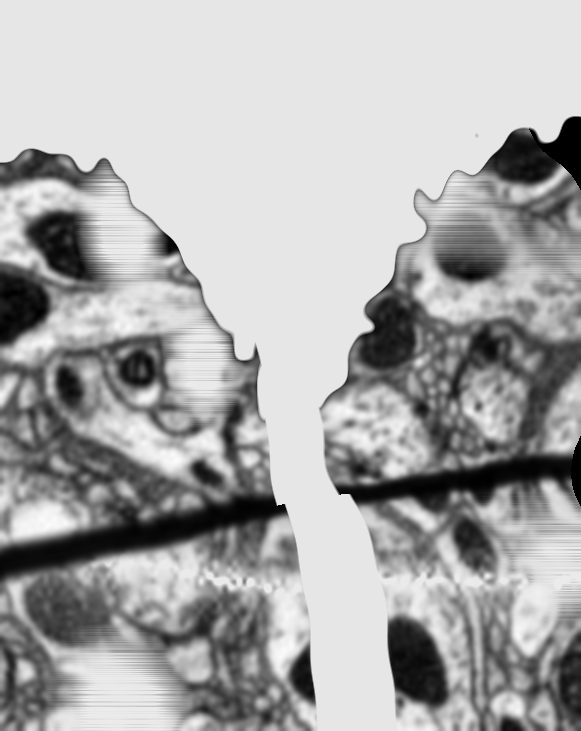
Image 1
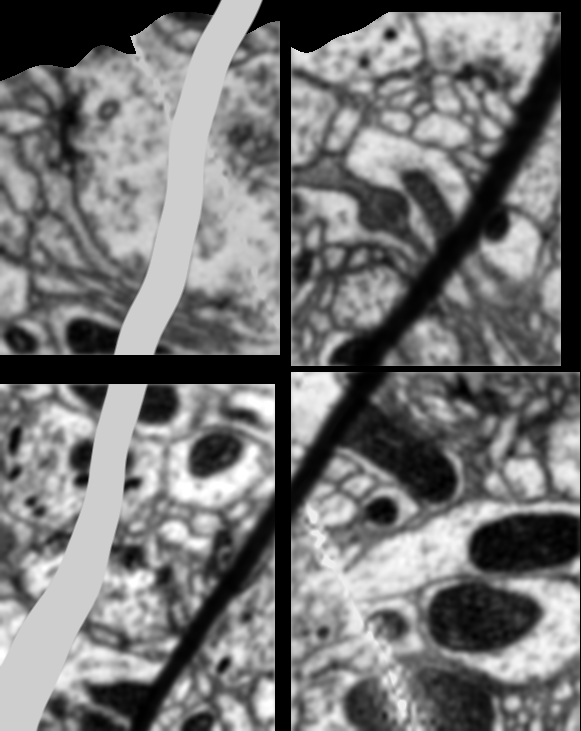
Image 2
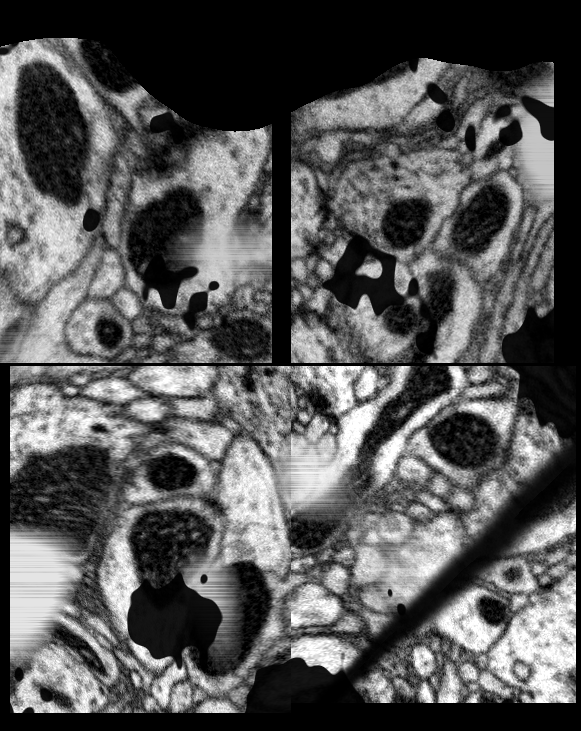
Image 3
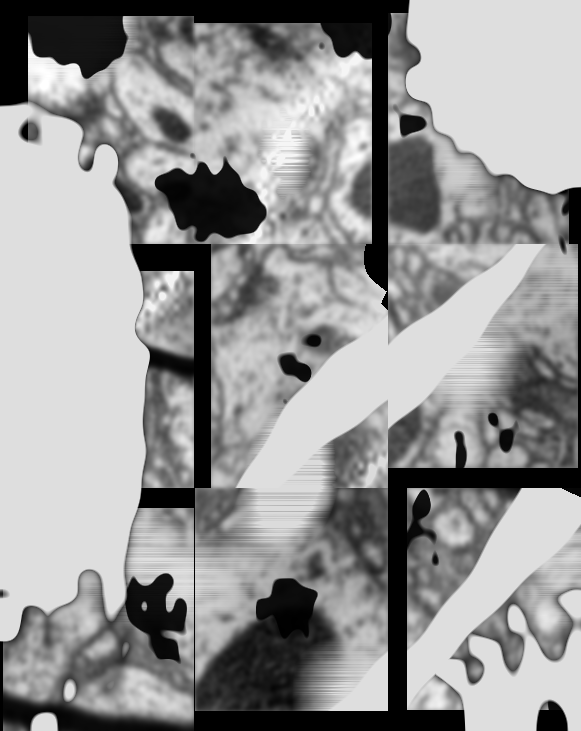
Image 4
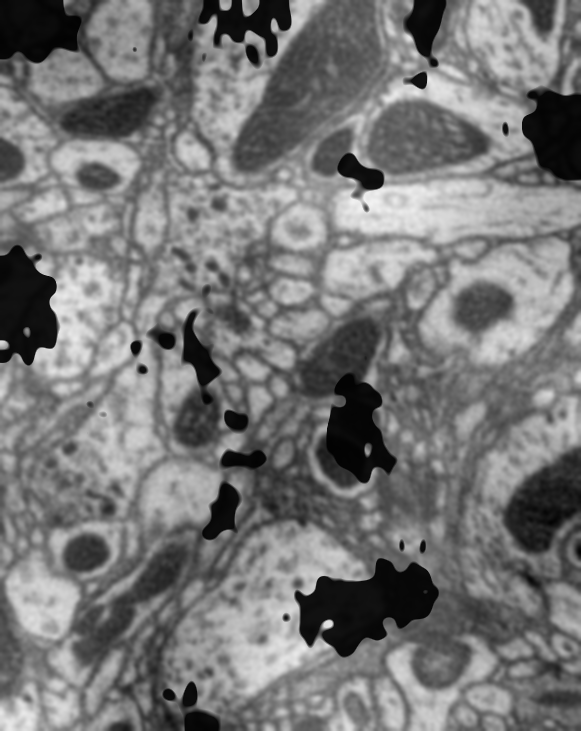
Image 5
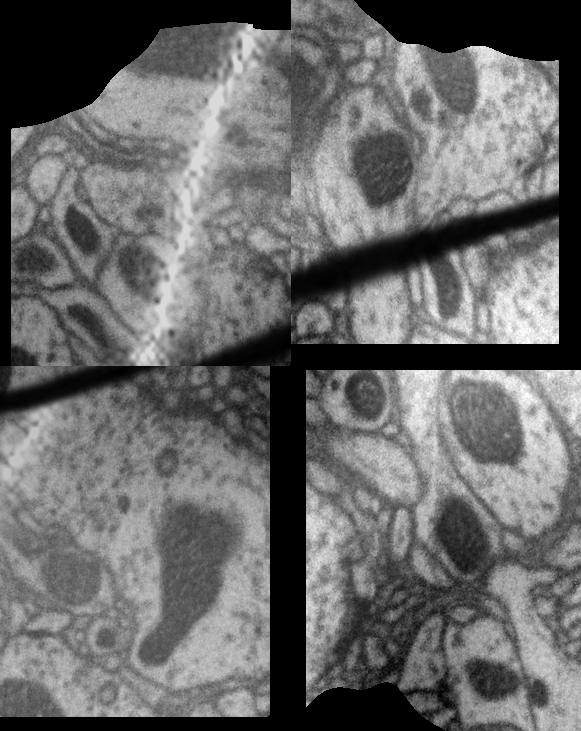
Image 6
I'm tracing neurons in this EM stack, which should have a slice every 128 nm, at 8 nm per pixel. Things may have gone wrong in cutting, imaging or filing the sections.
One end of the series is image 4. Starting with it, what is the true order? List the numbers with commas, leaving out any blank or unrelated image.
4, 6, 1, 3, 2, 5

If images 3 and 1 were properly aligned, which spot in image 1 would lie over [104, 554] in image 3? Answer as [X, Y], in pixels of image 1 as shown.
[63, 180]

